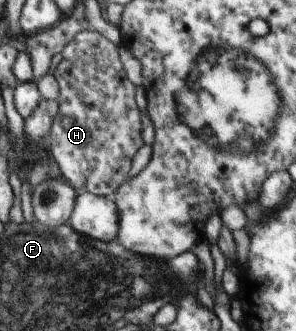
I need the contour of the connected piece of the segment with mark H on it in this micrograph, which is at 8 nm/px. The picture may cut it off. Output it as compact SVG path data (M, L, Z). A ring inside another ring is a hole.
M98 31L80 33L63 52L63 62L55 71L61 87L61 115L53 126L50 155L54 157L62 172L62 177L70 183L78 194L92 193L98 196L115 195L129 181L134 157L144 147L142 137L142 113L136 101L137 86L129 80L123 63L120 47Z

